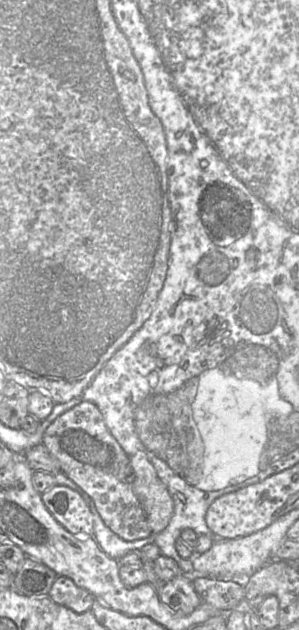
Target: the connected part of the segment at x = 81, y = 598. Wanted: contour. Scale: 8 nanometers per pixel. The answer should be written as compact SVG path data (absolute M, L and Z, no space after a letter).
M58 576L55 579L48 597L76 613L88 612L95 601L90 592L77 586L72 579L65 576Z

